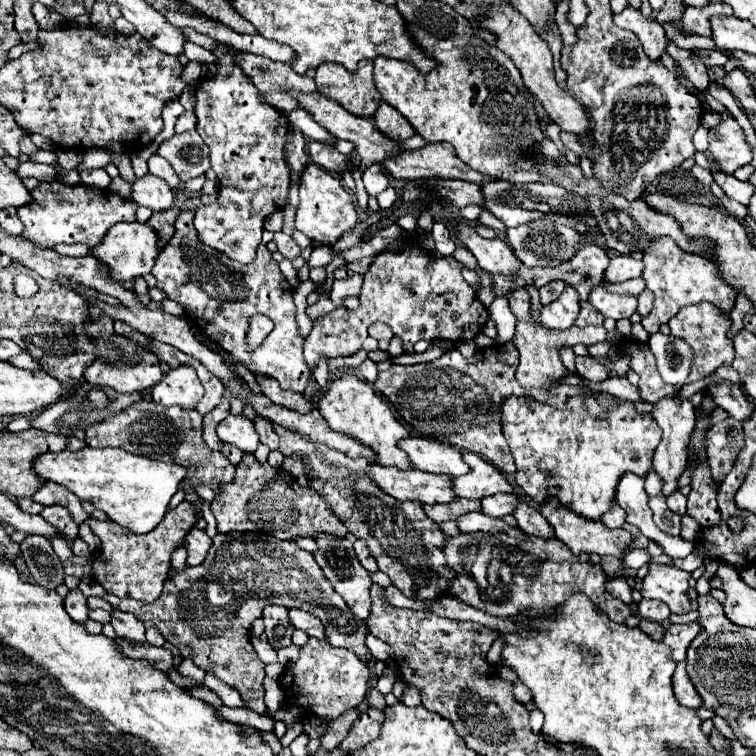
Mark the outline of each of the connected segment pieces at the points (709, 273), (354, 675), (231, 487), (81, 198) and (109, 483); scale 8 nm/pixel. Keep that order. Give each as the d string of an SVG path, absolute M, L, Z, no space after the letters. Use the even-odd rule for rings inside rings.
M658 237L658 241L650 241L650 249L644 251L644 259L642 261L644 261L644 273L642 273L642 277L646 281L646 287L654 293L654 309L646 317L642 317L642 325L644 325L644 329L648 333L656 333L660 329L660 325L668 323L668 319L672 315L676 315L684 305L696 305L700 301L710 301L718 309L722 309L726 313L732 311L734 301L736 301L736 291L718 277L716 267L710 261L706 261L704 257L694 257L694 253L682 251L670 237Z
M314 637L300 651L300 659L286 669L280 677L280 685L286 689L292 705L300 705L314 715L326 719L338 719L344 711L358 707L364 701L366 687L370 681L368 667L348 649L334 649L326 641L318 641Z
M243 454L242 461L236 467L234 483L222 485L220 491L222 495L210 505L218 521L218 533L262 531L278 539L292 539L296 535L312 537L318 531L342 537L348 531L346 525L330 513L330 505L326 505L314 489L300 487L290 473L273 468L268 463L260 463L253 454Z
M42 181L30 195L32 203L18 209L18 217L24 225L22 237L42 247L54 247L58 243L86 243L94 247L114 223L134 221L138 209L132 199L122 199L112 191L88 185L66 185L60 181Z
M90 445L74 453L44 453L34 459L34 473L46 481L68 487L78 499L90 501L112 521L134 533L148 533L162 521L172 495L178 491L180 481L186 477L186 469L178 463L152 461L142 455L126 453L124 449L102 449Z

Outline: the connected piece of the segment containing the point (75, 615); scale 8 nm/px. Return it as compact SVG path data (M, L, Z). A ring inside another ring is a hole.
M70 589L66 599L64 599L64 607L66 613L76 621L76 623L84 623L88 619L88 607L86 607L86 597L82 595L80 589Z

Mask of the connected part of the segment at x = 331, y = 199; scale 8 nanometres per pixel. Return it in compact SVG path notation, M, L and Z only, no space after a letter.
M308 163L300 179L300 203L296 207L296 229L302 231L312 241L322 241L332 245L342 233L352 229L358 223L358 213L352 203L350 193L342 187L340 179L330 175L326 169Z

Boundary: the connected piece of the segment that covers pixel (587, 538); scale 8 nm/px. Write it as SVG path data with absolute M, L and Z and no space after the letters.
M554 497L546 499L546 503L540 503L540 513L546 517L546 521L554 527L556 537L570 547L572 553L598 553L598 555L616 555L622 557L624 547L632 541L632 535L626 529L608 529L602 521L590 521L584 517L578 517L574 513L570 513L570 509L566 509L564 505L560 505L560 501L556 501Z

